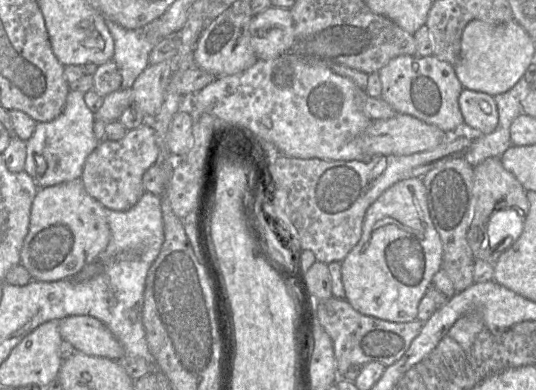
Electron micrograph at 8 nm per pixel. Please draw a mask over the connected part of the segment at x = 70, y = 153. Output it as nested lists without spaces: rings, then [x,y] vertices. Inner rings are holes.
[[[69,91],[62,113],[50,122],[38,122],[33,135],[26,141],[24,171],[36,180],[38,189],[80,179],[86,158],[100,143],[93,131],[95,114],[86,105],[84,94]],[[36,156],[43,156],[47,162],[47,170],[40,178],[36,178],[39,177]]]

